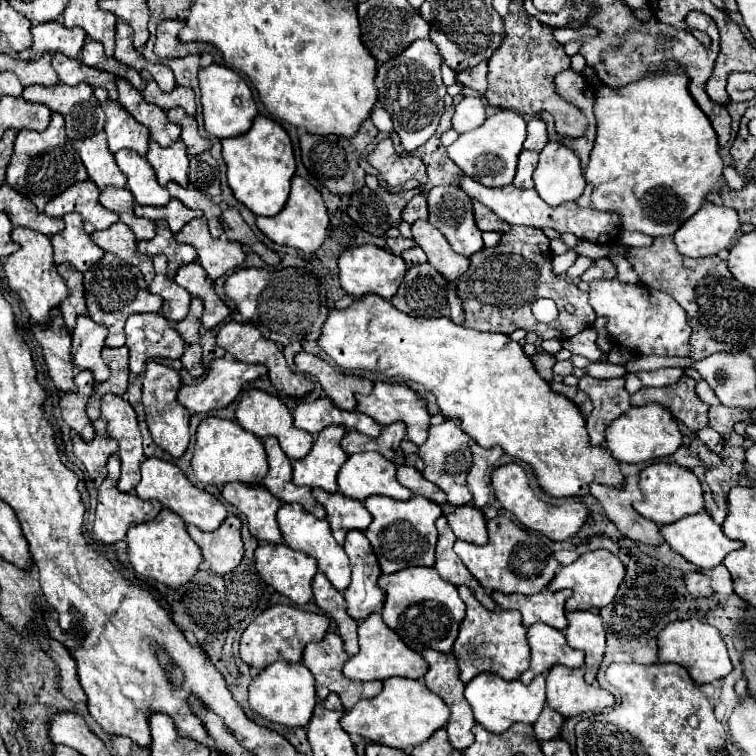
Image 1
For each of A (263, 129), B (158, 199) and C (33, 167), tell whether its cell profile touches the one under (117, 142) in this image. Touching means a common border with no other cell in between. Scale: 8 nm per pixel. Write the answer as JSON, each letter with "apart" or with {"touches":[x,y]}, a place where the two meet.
{"A":"apart","B":{"touches":[131,150]},"C":"apart"}

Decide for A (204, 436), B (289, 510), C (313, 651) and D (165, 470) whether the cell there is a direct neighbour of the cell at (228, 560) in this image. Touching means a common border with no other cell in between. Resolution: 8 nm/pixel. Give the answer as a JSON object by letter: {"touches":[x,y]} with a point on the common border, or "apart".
{"A":"apart","B":"apart","C":"apart","D":{"touches":[207,530]}}

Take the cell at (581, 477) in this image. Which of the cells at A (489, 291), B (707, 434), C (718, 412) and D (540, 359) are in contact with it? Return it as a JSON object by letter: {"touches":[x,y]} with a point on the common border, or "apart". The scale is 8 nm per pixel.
{"A":{"touches":[485,331]},"B":"apart","C":"apart","D":{"touches":[538,372]}}

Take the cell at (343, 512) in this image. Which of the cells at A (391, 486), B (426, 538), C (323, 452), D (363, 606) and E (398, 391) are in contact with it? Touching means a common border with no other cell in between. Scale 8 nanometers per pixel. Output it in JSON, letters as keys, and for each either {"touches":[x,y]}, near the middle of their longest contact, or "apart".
{"A":{"touches":[349,497]},"B":{"touches":[369,513]},"C":{"touches":[325,490]},"D":{"touches":[351,530]},"E":"apart"}

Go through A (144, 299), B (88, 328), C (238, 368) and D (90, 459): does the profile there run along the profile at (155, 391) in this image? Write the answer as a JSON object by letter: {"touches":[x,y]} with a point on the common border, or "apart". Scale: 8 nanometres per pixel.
{"A":"apart","B":"apart","C":{"touches":[180,403]},"D":"apart"}

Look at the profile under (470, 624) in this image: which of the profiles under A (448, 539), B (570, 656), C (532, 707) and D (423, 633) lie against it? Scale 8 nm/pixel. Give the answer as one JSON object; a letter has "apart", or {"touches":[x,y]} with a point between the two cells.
{"A":{"touches":[476,598]},"B":{"touches":[530,652]},"C":{"touches":[493,673]},"D":{"touches":[462,619]}}

